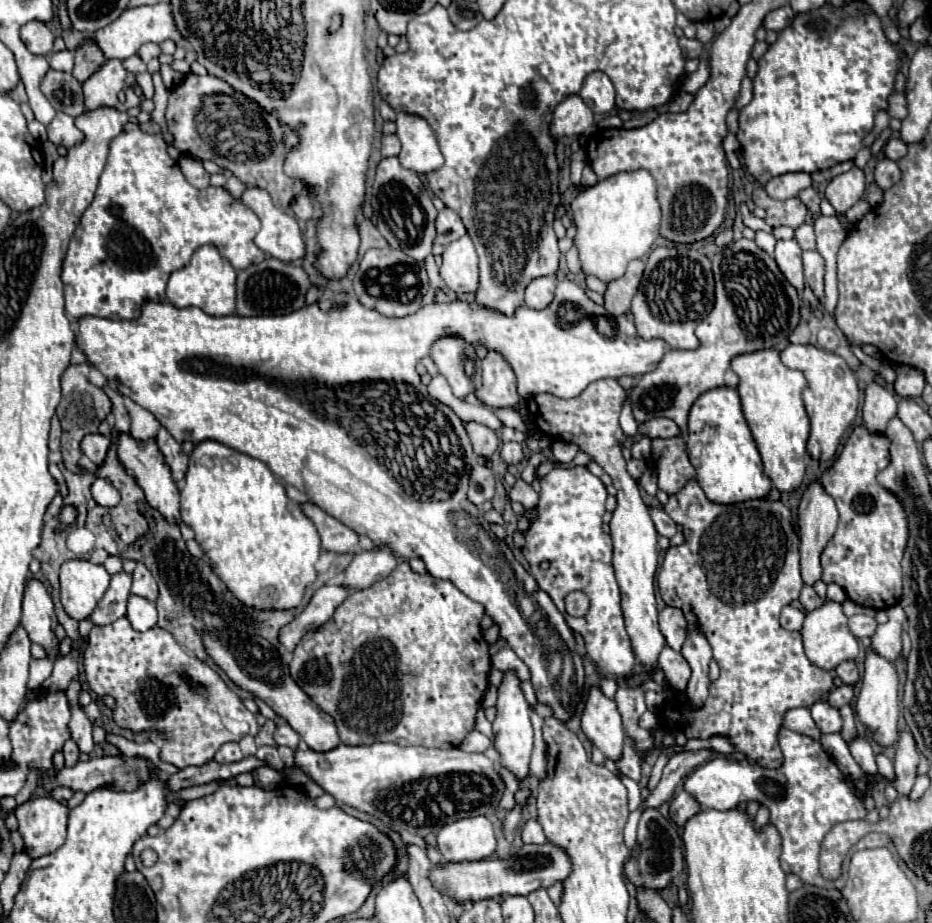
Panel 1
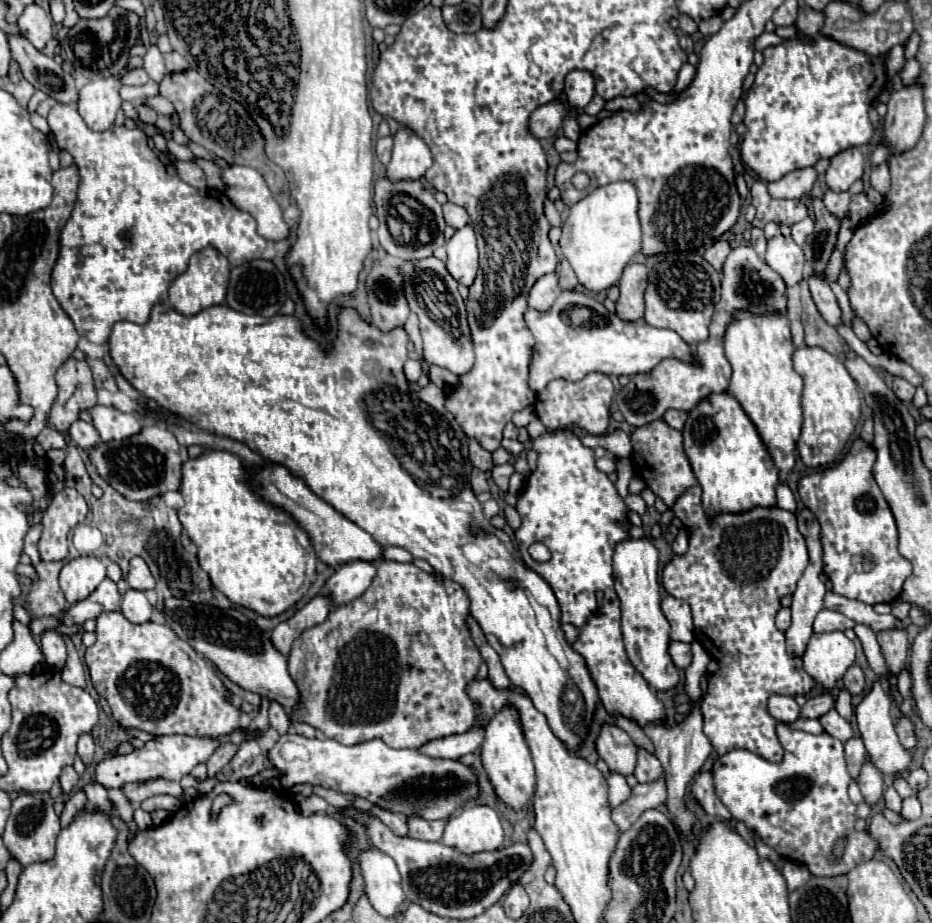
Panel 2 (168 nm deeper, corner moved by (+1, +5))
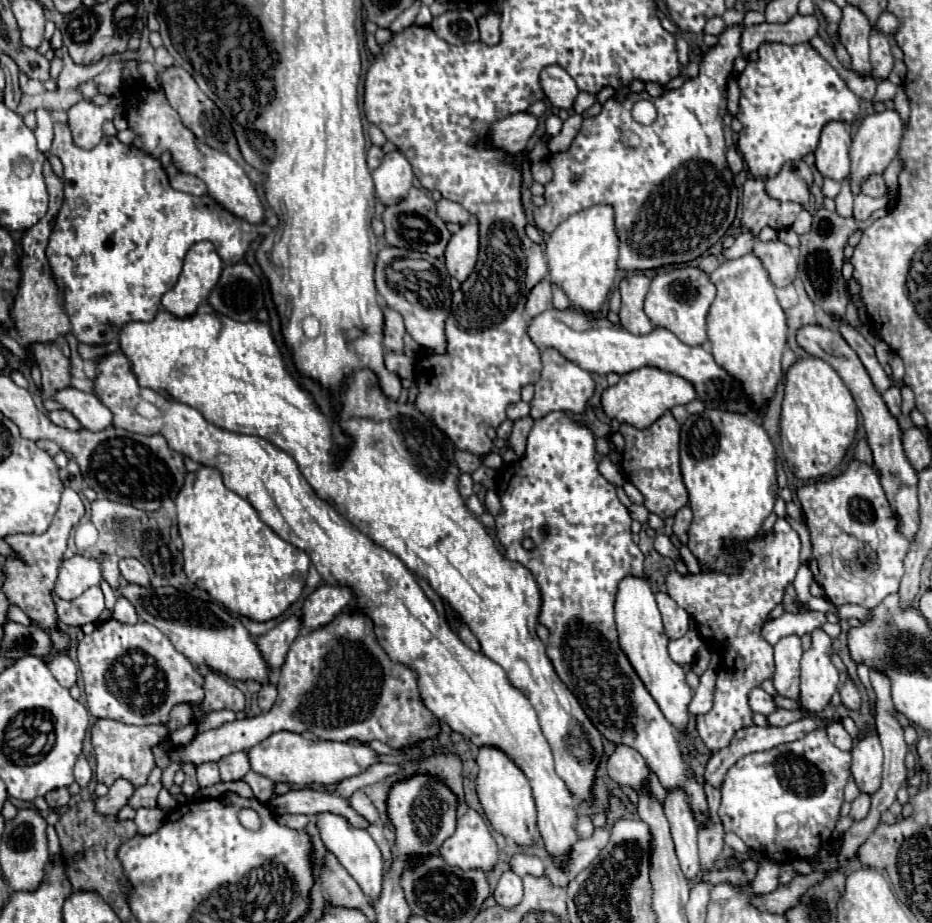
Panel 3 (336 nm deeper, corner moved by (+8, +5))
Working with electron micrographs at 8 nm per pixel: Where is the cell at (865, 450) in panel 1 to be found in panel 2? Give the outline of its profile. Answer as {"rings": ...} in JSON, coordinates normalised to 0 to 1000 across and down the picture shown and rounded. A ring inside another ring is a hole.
{"rings":[[[918,476],[906,499],[886,510],[865,515],[856,523],[856,534],[878,567],[884,595],[884,621],[895,634],[895,642],[921,649],[931,655],[957,653],[966,647],[979,612],[964,599],[964,575],[957,554],[936,517],[940,489]]]}

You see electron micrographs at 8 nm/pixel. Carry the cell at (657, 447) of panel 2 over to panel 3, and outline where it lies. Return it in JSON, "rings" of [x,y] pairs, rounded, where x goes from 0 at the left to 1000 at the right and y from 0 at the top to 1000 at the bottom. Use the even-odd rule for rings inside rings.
{"rings":[[[718,445],[694,465],[683,465],[673,458],[664,463],[671,476],[671,489],[666,497],[668,512],[690,534],[692,549],[705,556],[709,562],[722,560],[726,551],[737,547],[737,530],[729,508],[729,465],[729,458]]]}

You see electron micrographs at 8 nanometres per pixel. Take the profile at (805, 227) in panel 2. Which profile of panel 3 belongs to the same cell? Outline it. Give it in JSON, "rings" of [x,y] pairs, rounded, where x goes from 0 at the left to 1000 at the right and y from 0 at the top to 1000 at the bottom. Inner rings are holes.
{"rings":[[[862,226],[859,231],[857,231],[857,235],[855,235],[855,239],[849,244],[849,248],[855,252],[855,255],[862,255],[862,252],[866,252],[868,248],[870,248],[870,233]]]}

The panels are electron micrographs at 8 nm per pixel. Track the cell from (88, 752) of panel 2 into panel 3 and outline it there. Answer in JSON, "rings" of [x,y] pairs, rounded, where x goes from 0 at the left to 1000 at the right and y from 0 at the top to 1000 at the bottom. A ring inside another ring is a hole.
{"rings":[[[87,816],[87,820],[83,822],[83,829],[80,829],[80,846],[87,853],[91,853],[98,846],[98,831],[95,831],[95,824],[89,816]]]}

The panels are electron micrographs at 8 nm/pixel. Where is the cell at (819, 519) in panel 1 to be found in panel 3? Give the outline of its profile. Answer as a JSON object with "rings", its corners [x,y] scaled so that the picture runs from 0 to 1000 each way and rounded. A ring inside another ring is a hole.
{"rings":[[[844,688],[832,699],[832,731],[829,742],[836,753],[855,757],[857,755],[857,716],[862,710],[859,690]]]}

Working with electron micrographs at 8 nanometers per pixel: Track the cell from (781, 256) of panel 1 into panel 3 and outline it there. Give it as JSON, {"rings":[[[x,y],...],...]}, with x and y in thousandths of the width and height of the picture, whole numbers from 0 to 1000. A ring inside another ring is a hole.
{"rings":[[[810,261],[808,265],[810,278],[817,281],[825,302],[832,311],[844,311],[851,307],[855,296],[855,281],[851,272],[838,261]]]}

